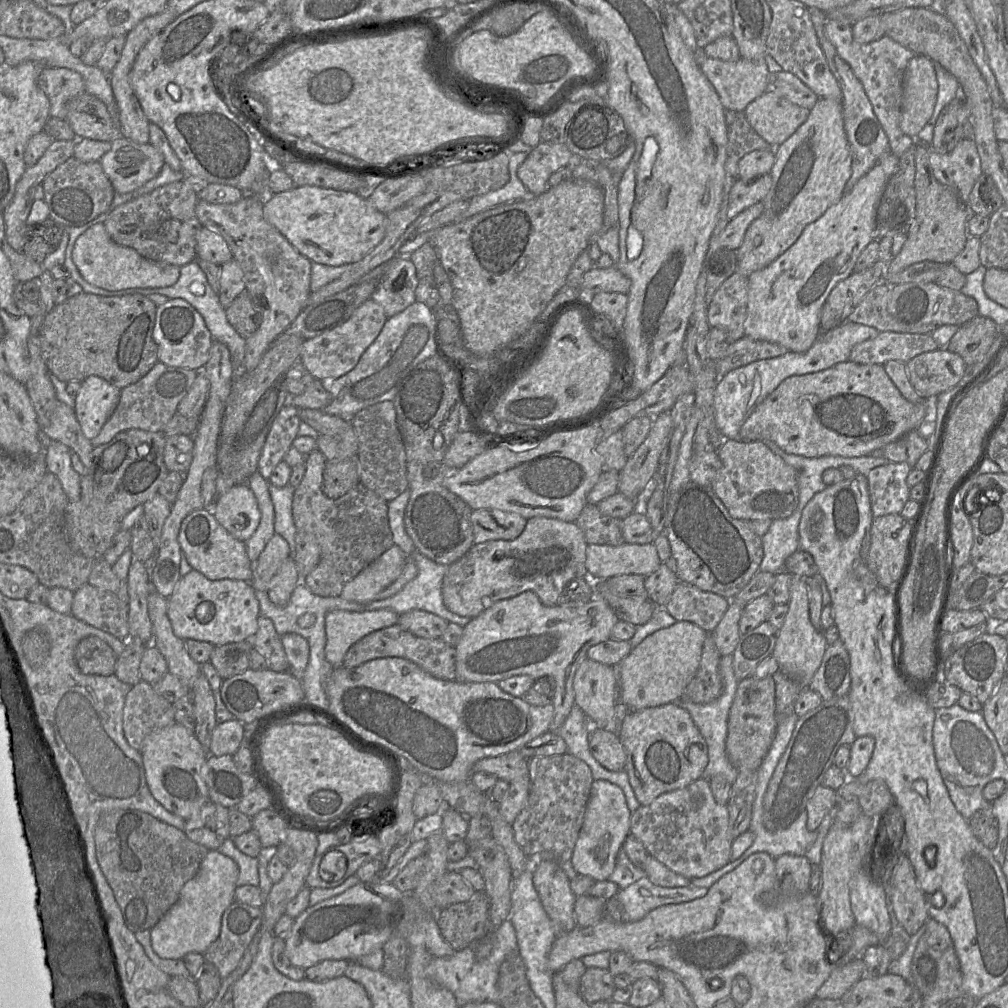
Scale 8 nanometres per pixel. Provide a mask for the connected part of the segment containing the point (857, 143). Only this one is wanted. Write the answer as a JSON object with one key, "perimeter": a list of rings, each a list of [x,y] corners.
{"perimeter":[[[808,7],[808,10],[828,66],[842,91],[844,128],[852,153],[851,176],[844,187],[844,193],[846,193],[851,190],[857,181],[867,174],[882,157],[885,157],[891,152],[891,147],[888,137],[873,111],[872,104],[864,90],[863,84],[856,77],[848,63],[839,56],[834,45],[825,36],[824,26],[827,20],[826,12],[814,7]]]}

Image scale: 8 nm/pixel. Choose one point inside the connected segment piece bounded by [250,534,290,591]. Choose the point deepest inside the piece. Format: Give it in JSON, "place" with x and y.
{"place":[277,550]}

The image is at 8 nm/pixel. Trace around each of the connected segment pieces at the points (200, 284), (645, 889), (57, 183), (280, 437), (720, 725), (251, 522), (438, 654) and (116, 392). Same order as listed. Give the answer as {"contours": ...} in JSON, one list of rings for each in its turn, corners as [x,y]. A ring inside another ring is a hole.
{"contours":[[[[196,261],[182,266],[180,268],[180,276],[178,281],[170,287],[144,289],[134,288],[133,291],[135,291],[135,294],[141,294],[144,296],[149,296],[150,294],[160,294],[169,299],[180,298],[190,303],[203,317],[213,341],[220,342],[228,348],[233,365],[236,367],[236,374],[241,374],[242,365],[245,359],[245,338],[239,335],[228,322],[225,310],[221,306],[217,293],[208,283],[206,275]]],[[[645,876],[624,889],[616,898],[623,906],[624,922],[638,921],[651,910],[669,904],[689,902],[704,897],[707,888],[689,885],[686,887],[662,887],[655,885]]],[[[71,157],[53,170],[42,182],[43,200],[49,207],[49,219],[74,227],[86,224],[111,209],[115,190],[100,161],[82,162]]],[[[289,401],[285,403],[269,430],[258,461],[258,471],[268,482],[274,468],[283,460],[298,435],[301,421],[298,410]]],[[[733,654],[721,657],[719,671],[724,684],[723,692],[719,698],[708,704],[693,703],[684,699],[679,699],[674,702],[689,712],[694,724],[707,743],[708,764],[702,773],[702,778],[709,782],[713,776],[718,775],[725,778],[732,785],[738,775],[738,770],[729,761],[726,754],[725,744],[728,733],[728,715],[739,682],[735,677],[733,669]]],[[[246,483],[218,496],[211,511],[219,524],[242,542],[250,539],[260,524],[258,502]]],[[[399,624],[372,632],[350,647],[343,661],[343,667],[354,668],[367,661],[398,657],[412,661],[431,676],[442,680],[456,680],[456,650],[441,638],[428,639],[413,635]]],[[[90,376],[81,382],[75,397],[74,413],[84,436],[93,440],[115,410],[121,390],[101,377]]]]}

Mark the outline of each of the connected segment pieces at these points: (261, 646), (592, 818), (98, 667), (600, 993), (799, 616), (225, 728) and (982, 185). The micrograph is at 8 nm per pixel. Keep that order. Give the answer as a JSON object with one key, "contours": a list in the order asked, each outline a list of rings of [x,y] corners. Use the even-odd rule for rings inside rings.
{"contours":[[[[260,615],[258,630],[252,638],[253,649],[261,654],[268,663],[268,669],[275,672],[289,671],[290,665],[282,644],[281,636],[276,632],[272,620]]],[[[594,780],[584,815],[584,821],[571,855],[571,862],[578,874],[587,875],[595,881],[608,879],[615,868],[616,858],[630,834],[630,817],[623,790],[606,780]]],[[[98,637],[82,639],[75,648],[75,661],[83,674],[108,676],[114,674],[119,656]]],[[[589,967],[581,977],[579,993],[587,1003],[610,1001],[615,990],[609,969]]],[[[793,576],[790,586],[789,610],[784,623],[779,629],[773,656],[776,658],[779,669],[790,678],[808,687],[813,675],[819,668],[824,652],[828,646],[823,630],[817,630],[810,618],[808,580]]],[[[233,719],[216,725],[213,730],[208,753],[212,756],[233,755],[244,739],[245,724]]],[[[982,173],[969,194],[967,207],[971,214],[990,217],[1004,204],[992,178]]]]}

